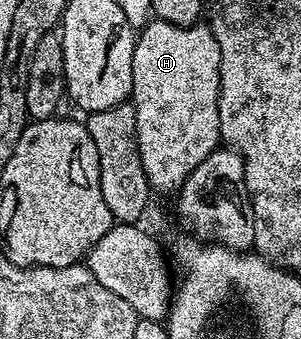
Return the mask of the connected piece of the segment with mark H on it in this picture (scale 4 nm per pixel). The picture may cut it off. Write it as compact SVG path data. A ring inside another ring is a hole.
M154 18L137 33L132 54L132 103L136 110L136 138L144 174L155 193L177 193L178 189L220 144L220 46L205 23L189 26L169 24Z

